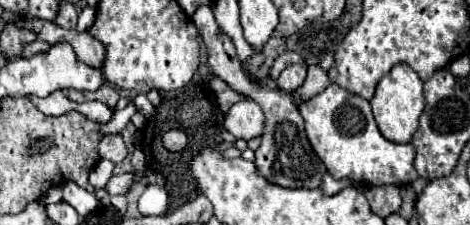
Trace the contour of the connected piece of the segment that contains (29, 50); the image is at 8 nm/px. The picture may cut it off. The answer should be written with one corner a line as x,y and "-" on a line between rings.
35,40
35,42
29,42
29,44
23,44
23,50
21,50
21,58
29,58
29,56
33,56
33,54
39,54
39,52
43,52
43,50
49,50
49,42
43,42
43,40

